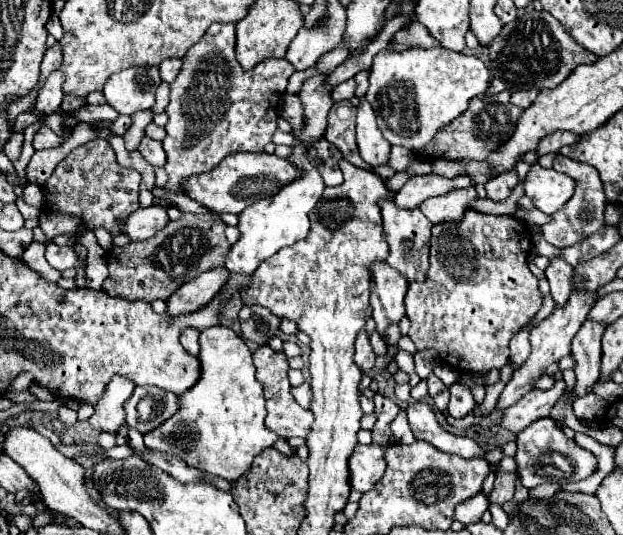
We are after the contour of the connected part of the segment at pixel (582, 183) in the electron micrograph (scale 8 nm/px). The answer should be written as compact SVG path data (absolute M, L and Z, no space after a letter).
M558 153L556 159L554 159L554 169L570 175L576 181L576 201L568 201L560 211L556 211L552 215L552 221L542 227L542 235L554 247L570 247L570 245L586 239L588 235L592 235L600 227L604 227L606 197L604 197L602 181L600 181L596 169L592 169L592 165L584 165L580 161L572 161L570 157L564 157L564 155Z

